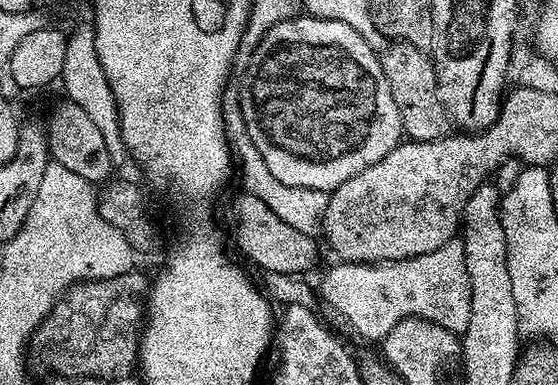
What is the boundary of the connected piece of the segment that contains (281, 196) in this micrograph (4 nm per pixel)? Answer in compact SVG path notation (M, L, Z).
M228 115L225 127L234 159L237 161L238 171L239 168L243 171L242 187L257 198L261 198L261 202L265 202L265 206L269 206L269 210L273 210L273 214L277 214L277 218L289 222L289 226L297 226L297 230L301 230L305 234L315 236L323 227L328 193L297 186L285 186L285 182L279 181L270 172L269 166L265 166L265 158L261 158L261 150L257 150L257 146L253 146L253 138L249 138L242 116Z

